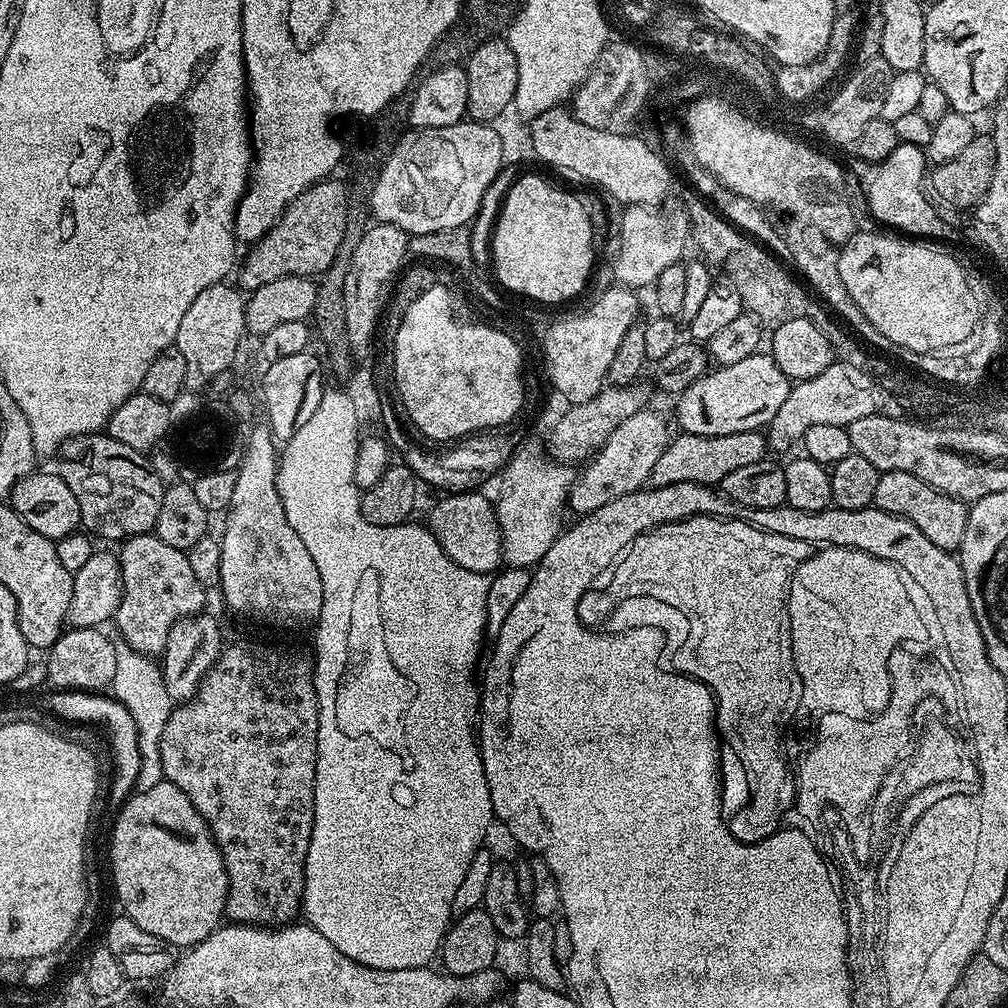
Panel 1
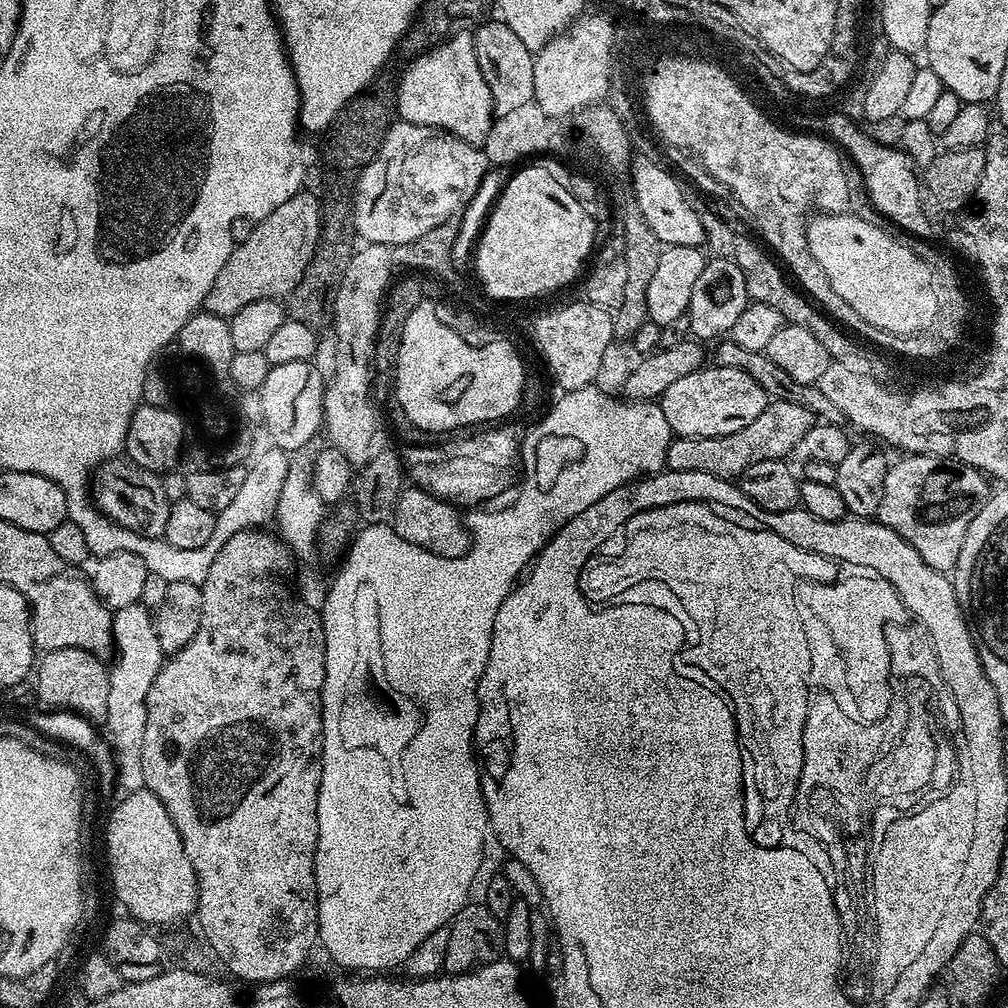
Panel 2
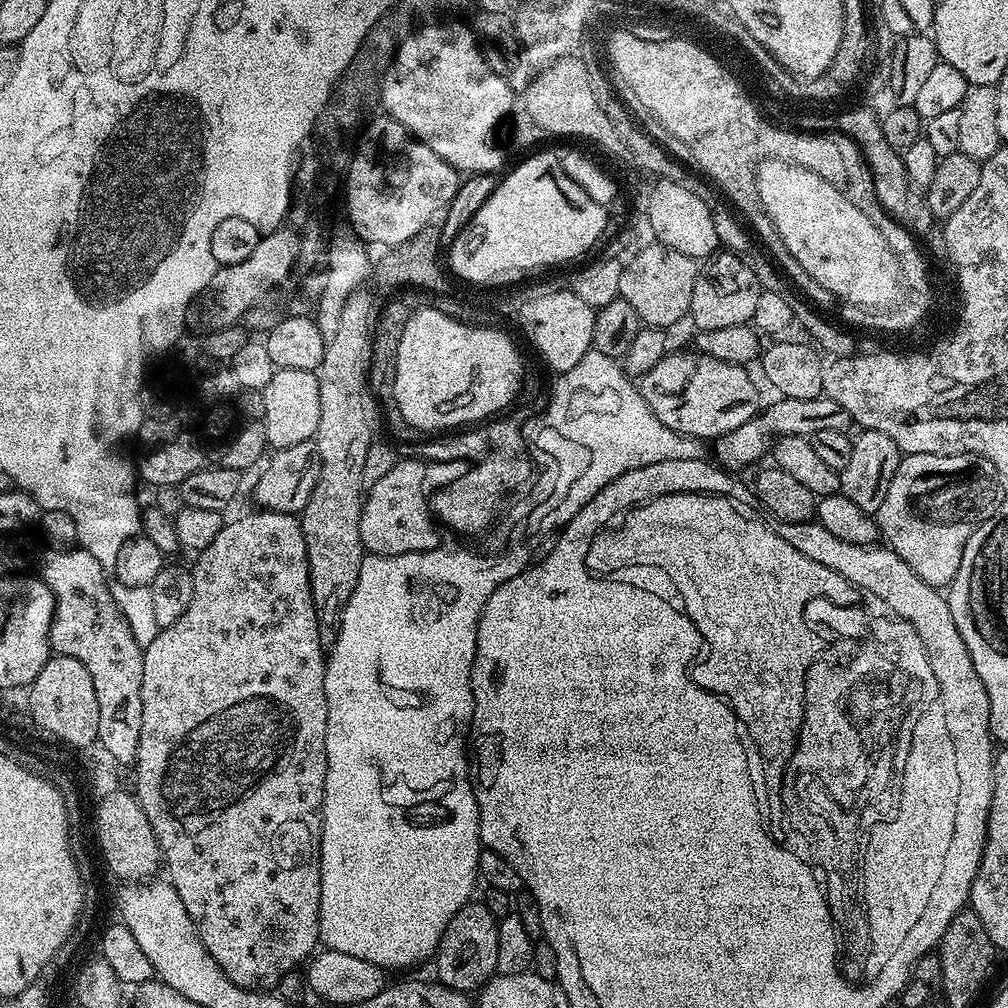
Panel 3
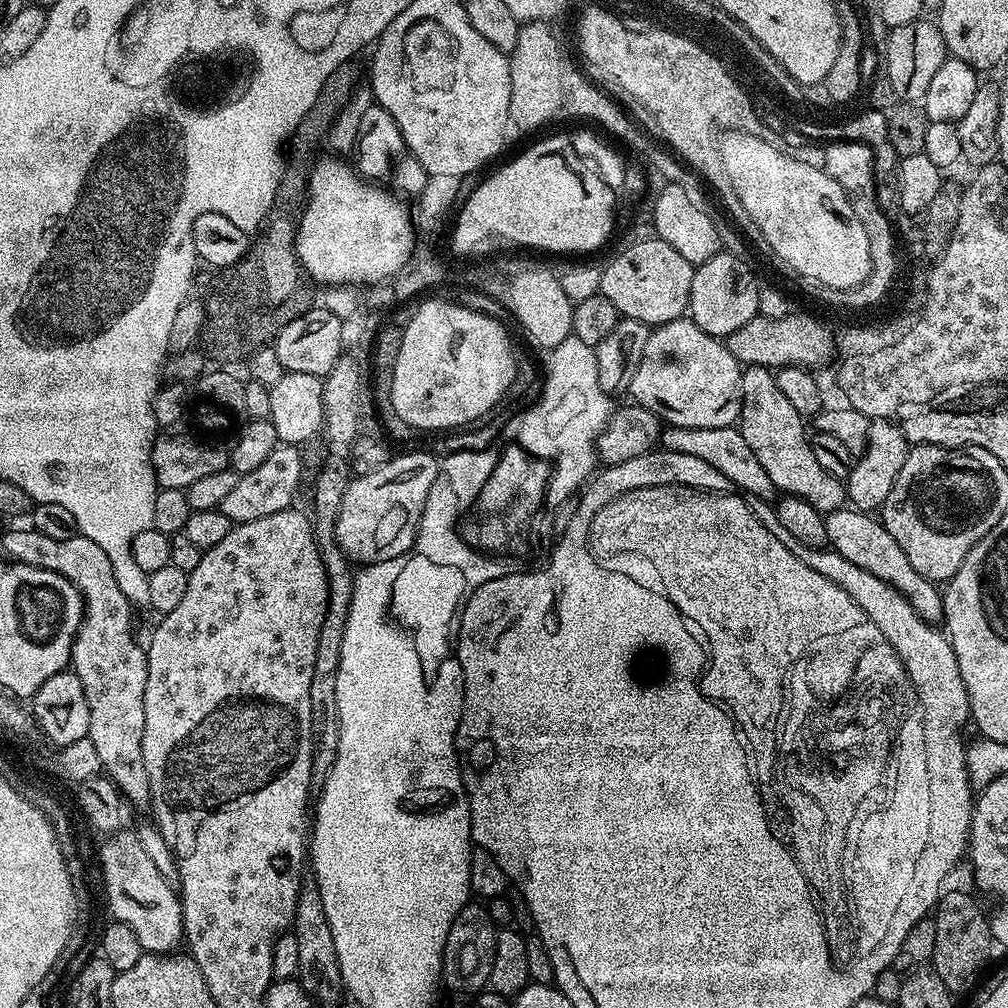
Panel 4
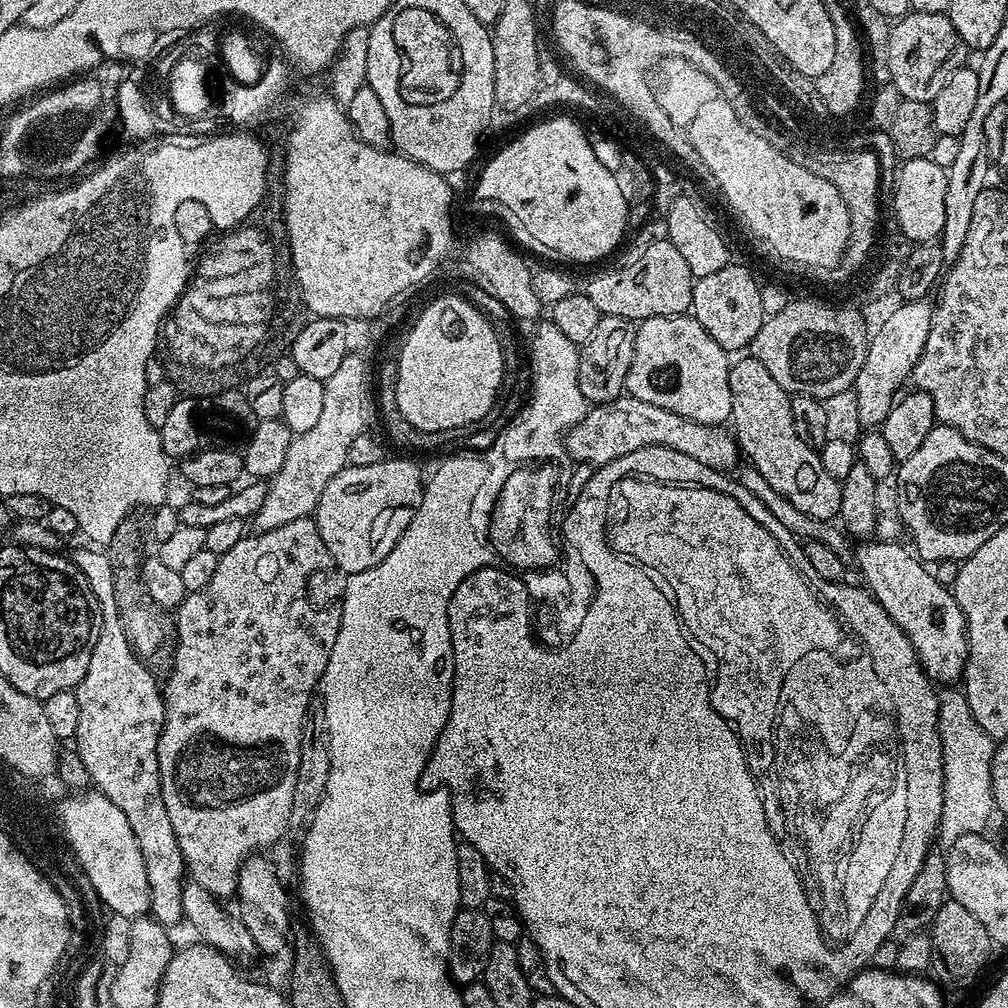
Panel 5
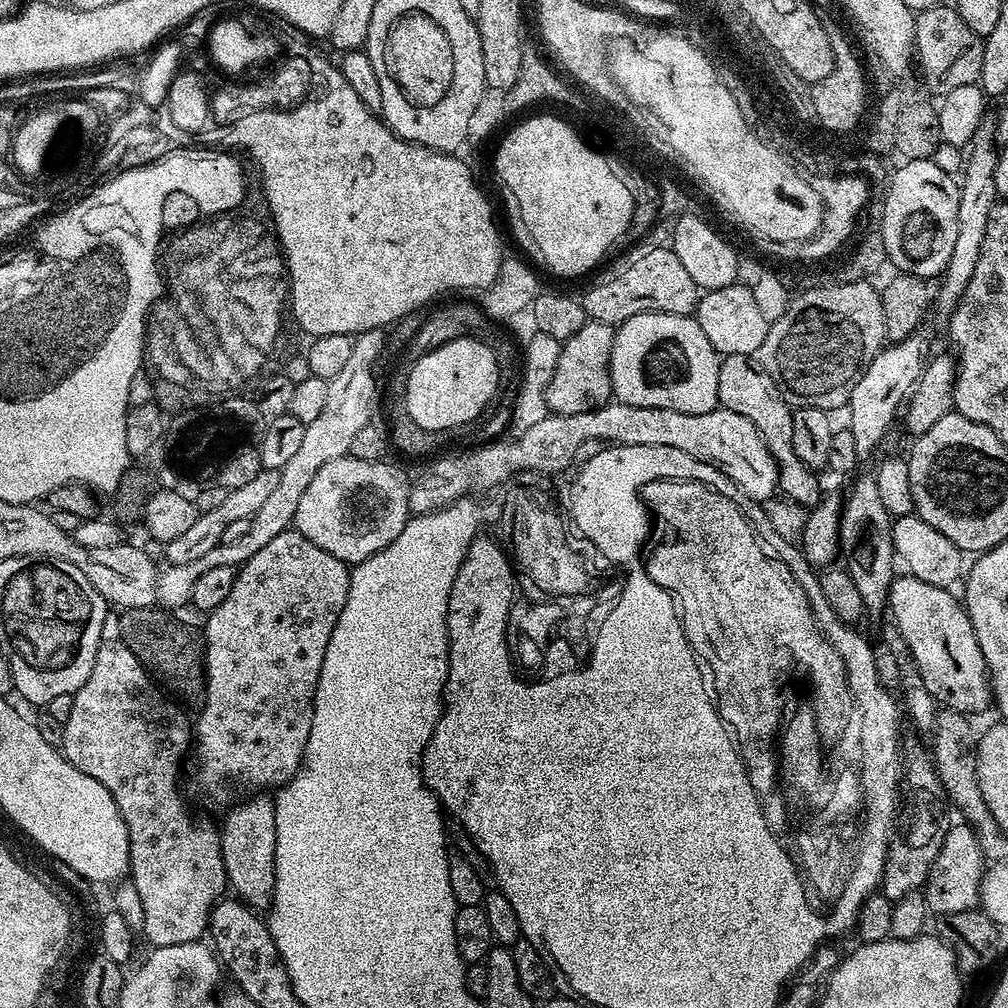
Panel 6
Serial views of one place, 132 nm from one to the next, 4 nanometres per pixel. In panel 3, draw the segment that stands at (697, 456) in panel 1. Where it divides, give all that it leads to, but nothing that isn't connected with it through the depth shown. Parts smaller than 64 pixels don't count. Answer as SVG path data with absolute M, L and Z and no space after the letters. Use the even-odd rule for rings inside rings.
M827 394L818 398L776 398L776 401L765 407L759 414L752 416L738 430L728 433L727 436L719 437L715 441L715 463L725 470L740 470L755 460L760 460L773 447L774 441L782 436L802 436L810 438L818 430L845 431L850 421L846 410L838 406Z

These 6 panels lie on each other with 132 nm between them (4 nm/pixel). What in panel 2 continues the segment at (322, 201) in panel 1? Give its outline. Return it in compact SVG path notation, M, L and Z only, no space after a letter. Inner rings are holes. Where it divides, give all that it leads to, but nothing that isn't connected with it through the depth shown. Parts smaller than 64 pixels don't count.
M301 190L286 198L278 210L270 210L270 214L255 221L250 238L239 241L230 258L226 258L226 266L218 270L218 278L214 278L214 286L210 286L210 294L204 299L203 311L218 318L231 318L250 302L287 298L294 286L302 282L302 274L306 273L319 245L321 203L319 195L311 196L308 190Z

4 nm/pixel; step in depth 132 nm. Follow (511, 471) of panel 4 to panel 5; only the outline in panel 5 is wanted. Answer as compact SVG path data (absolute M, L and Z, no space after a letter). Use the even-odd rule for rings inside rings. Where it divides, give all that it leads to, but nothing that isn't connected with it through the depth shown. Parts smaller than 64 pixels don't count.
M521 470L519 476L511 475L507 487L504 487L504 497L500 508L496 510L492 535L496 540L496 548L508 556L508 564L516 560L516 570L535 570L553 565L558 544L552 532L544 536L544 516L540 516L540 512L544 512L540 504L554 504L551 492L556 488L550 480L550 474L548 470ZM520 524L524 524L524 532L516 532ZM528 528L532 528L532 532L528 532Z

